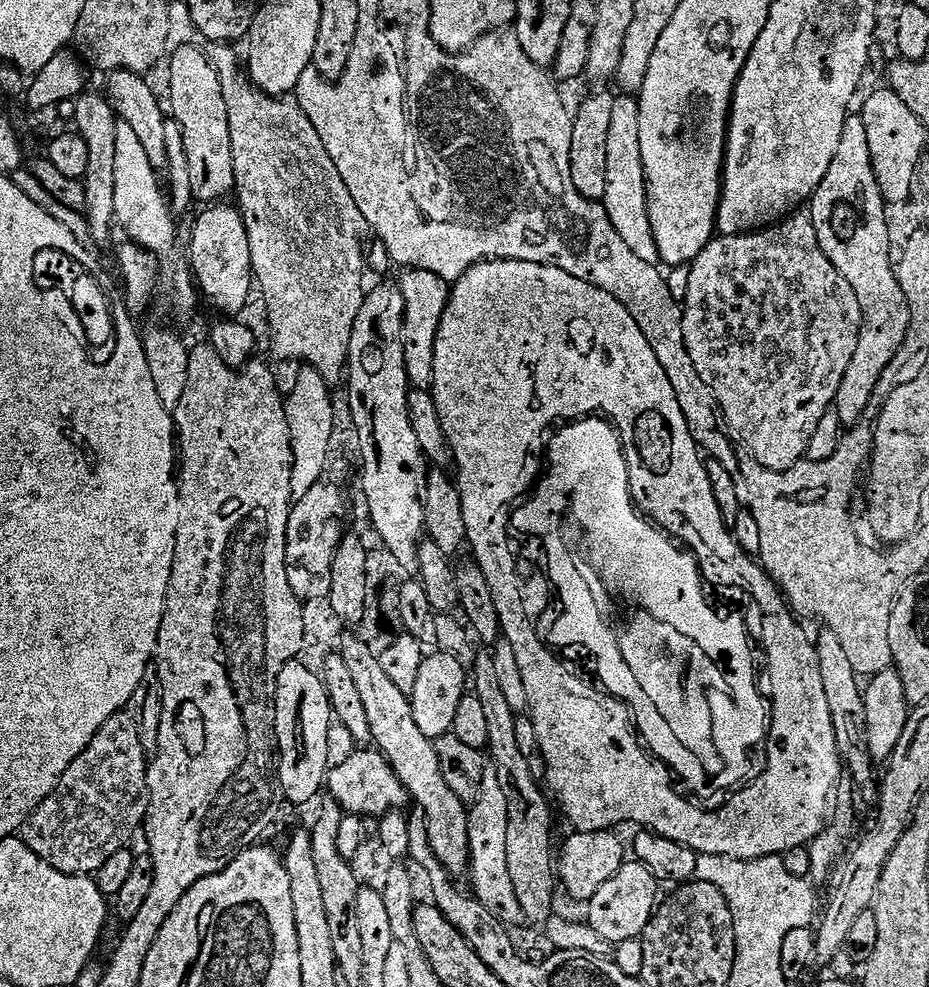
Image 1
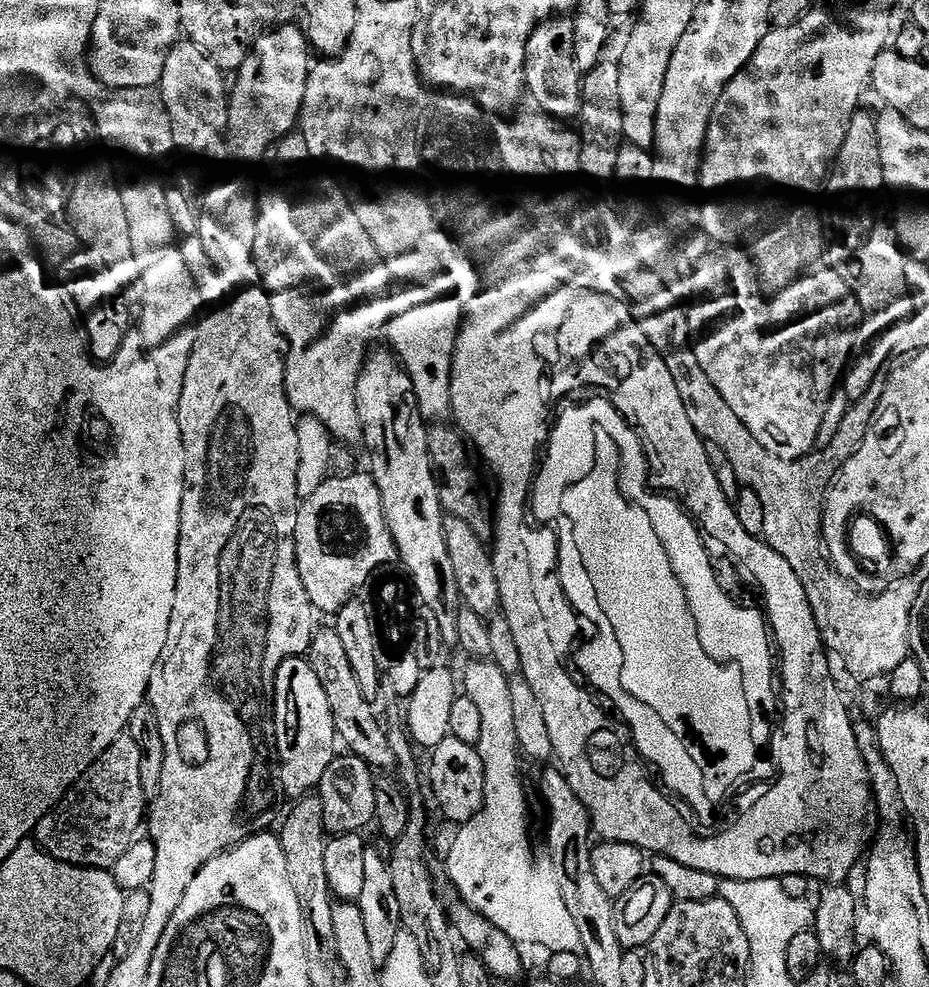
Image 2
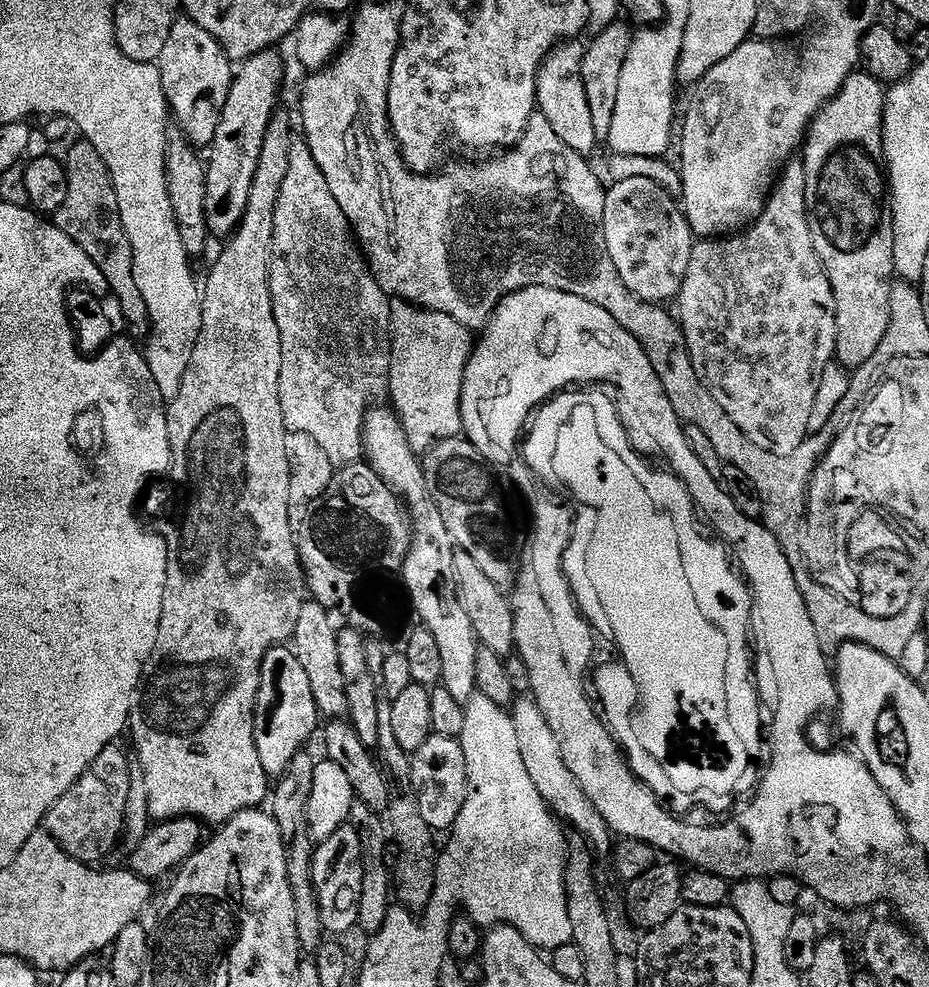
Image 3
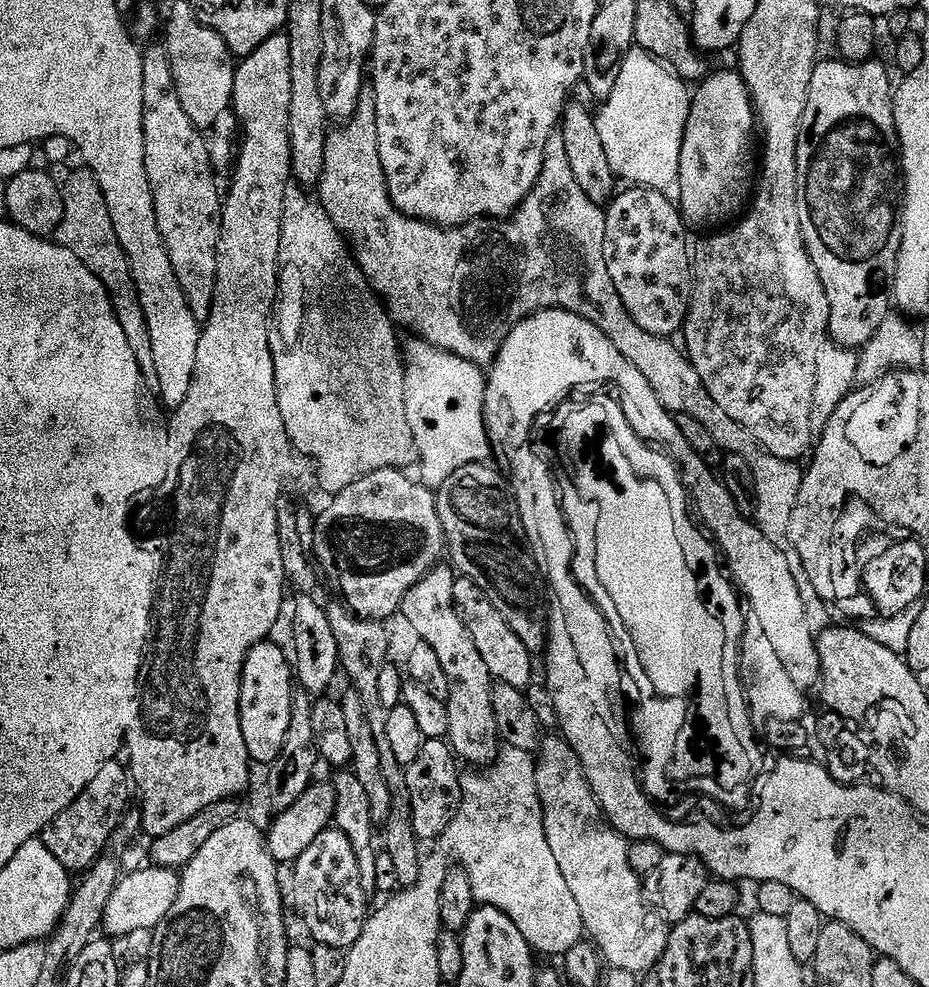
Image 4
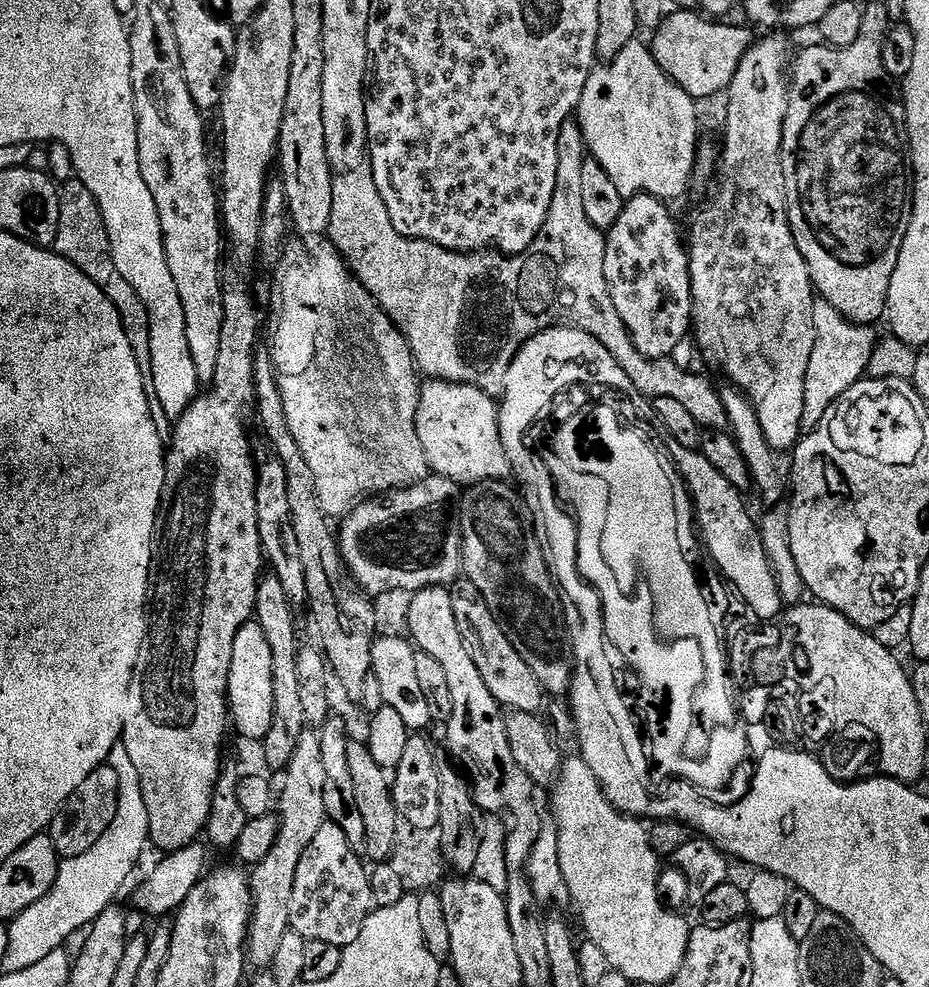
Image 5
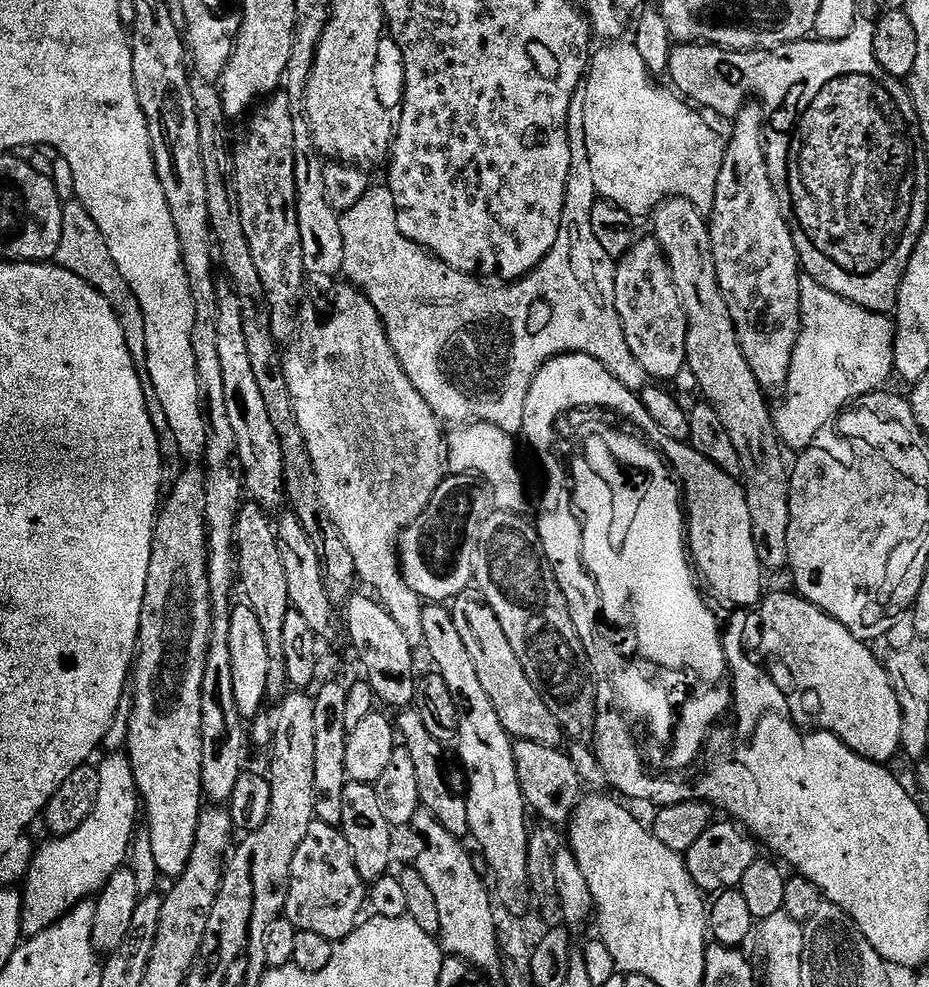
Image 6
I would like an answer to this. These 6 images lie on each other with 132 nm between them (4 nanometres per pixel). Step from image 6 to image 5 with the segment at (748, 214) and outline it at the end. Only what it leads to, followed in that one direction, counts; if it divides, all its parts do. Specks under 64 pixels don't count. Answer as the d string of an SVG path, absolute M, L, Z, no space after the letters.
M764 34L749 48L747 54L738 62L738 70L726 89L728 96L728 113L724 116L724 148L722 144L722 155L718 160L718 181L720 189L712 200L712 205L697 218L692 224L692 244L690 240L690 255L688 257L688 273L692 275L692 307L694 309L694 336L704 351L708 360L713 360L726 375L731 383L739 391L747 396L752 408L756 412L758 422L762 426L762 434L766 434L766 442L777 454L791 453L802 439L800 427L804 424L804 404L806 405L806 374L810 366L810 358L816 341L816 327L814 326L814 306L817 297L814 295L812 279L808 273L806 262L796 245L796 239L792 233L792 227L788 221L788 193L786 191L786 177L780 147L784 137L784 123L788 117L790 107L790 69L794 63L794 51L788 45L784 34Z

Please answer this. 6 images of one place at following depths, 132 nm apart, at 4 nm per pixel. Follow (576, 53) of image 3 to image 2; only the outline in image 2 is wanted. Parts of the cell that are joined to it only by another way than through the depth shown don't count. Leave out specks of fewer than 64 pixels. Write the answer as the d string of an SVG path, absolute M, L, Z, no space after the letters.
M560 14L555 18L543 20L533 30L526 46L526 62L524 63L524 78L529 85L544 91L544 96L536 100L537 107L555 116L562 122L568 122L579 117L580 98L574 94L582 80L582 73L576 69L574 58L574 26L575 19Z

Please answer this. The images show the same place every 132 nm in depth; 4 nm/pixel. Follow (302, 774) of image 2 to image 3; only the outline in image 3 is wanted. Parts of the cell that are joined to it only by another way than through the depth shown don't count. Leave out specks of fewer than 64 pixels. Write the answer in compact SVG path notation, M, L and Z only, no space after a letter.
M291 647L272 648L264 659L260 678L262 703L256 718L256 745L269 777L280 778L301 755L300 747L315 734L316 723L321 723L322 717L310 690L310 678L306 678L306 670L302 670L302 662Z

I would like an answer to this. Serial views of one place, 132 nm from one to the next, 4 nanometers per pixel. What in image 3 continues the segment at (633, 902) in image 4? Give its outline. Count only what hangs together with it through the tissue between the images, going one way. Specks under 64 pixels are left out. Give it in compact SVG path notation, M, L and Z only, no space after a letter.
M531 698L517 699L510 711L514 730L518 730L518 746L523 762L534 782L534 790L542 794L548 807L569 829L572 827L589 844L587 845L589 849L597 848L598 851L607 853L613 847L614 833L602 818L602 814L594 810L594 802L586 798L586 790L582 790L578 778L570 774L570 766L566 766L562 746L558 746L558 737L554 734L554 730L550 730L550 722L546 722L546 714L542 714L536 701Z

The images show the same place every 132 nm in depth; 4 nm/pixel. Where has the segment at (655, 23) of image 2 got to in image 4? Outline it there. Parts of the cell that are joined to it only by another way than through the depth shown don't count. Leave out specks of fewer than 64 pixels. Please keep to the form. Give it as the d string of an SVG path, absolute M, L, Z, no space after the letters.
M632 47L622 62L622 74L614 85L614 94L603 97L600 112L595 113L596 129L602 137L606 158L621 181L641 188L668 190L680 178L680 155L688 115L692 109L689 85L667 63L642 49Z

